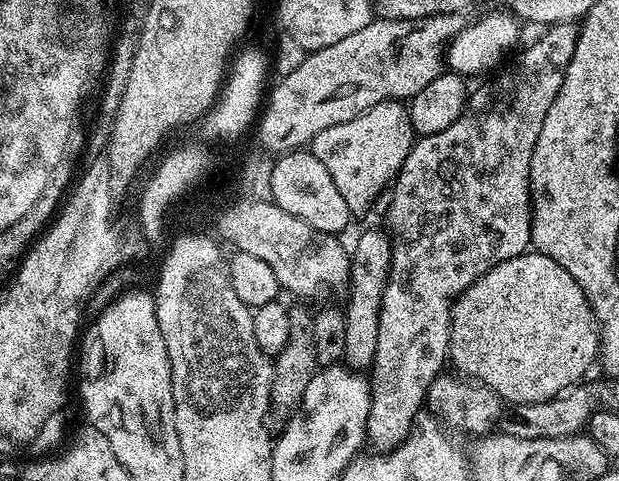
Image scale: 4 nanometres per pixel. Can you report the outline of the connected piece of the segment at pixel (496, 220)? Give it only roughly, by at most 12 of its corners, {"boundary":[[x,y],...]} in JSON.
{"boundary":[[548,25],[390,190],[367,441],[411,436],[451,308],[531,245],[577,47]]}

